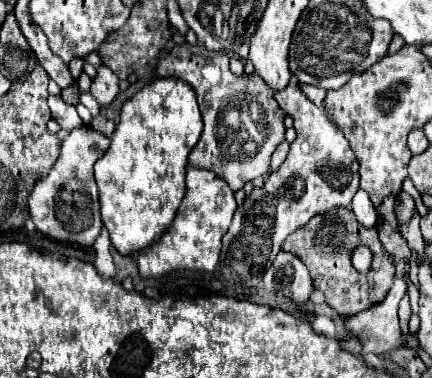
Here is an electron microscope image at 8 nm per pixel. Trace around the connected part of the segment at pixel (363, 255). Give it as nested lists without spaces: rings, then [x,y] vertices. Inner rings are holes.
[[[359,245],[359,247],[353,249],[353,253],[351,253],[351,261],[353,261],[353,267],[355,267],[359,273],[369,273],[369,271],[371,271],[371,263],[373,263],[373,253],[369,251],[369,247]]]

